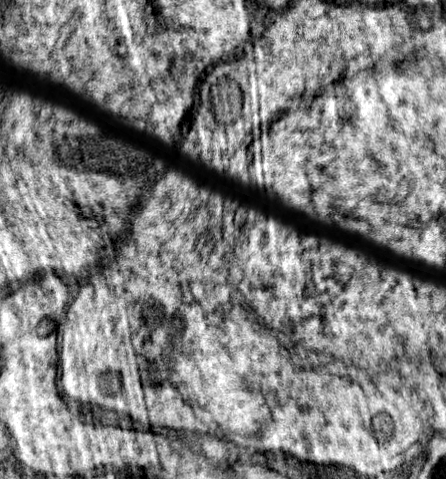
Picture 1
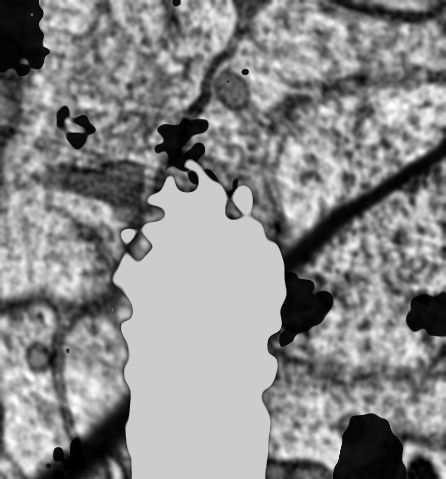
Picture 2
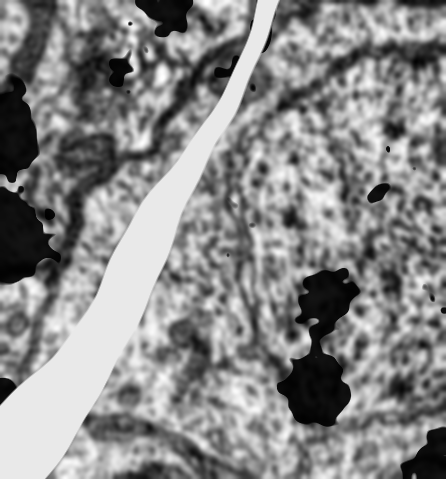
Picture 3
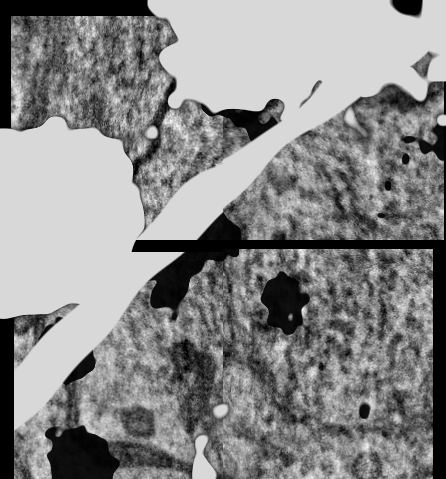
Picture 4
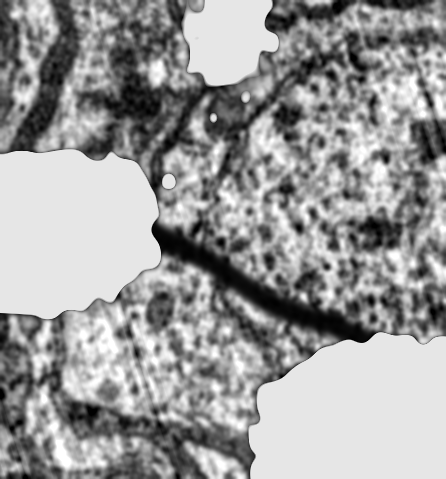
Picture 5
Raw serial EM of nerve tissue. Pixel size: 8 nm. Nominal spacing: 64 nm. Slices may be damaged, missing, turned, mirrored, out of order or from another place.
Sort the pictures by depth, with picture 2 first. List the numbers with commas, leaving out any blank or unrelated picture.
2, 1, 4, 3, 5

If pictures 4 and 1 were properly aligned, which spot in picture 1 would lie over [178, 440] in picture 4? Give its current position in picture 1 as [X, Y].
[144, 402]

